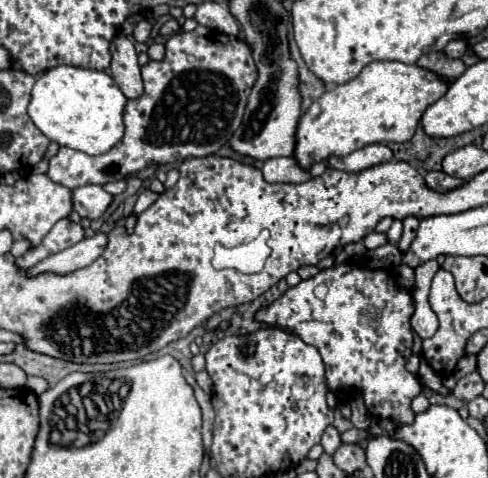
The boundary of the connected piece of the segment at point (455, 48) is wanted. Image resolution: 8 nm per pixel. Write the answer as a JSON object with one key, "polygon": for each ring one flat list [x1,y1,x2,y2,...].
{"polygon":[[460,38,460,40,448,42,448,46,444,48,444,52,448,54,448,58,462,58,464,52,466,52,466,48,468,48,468,42,464,38]]}

